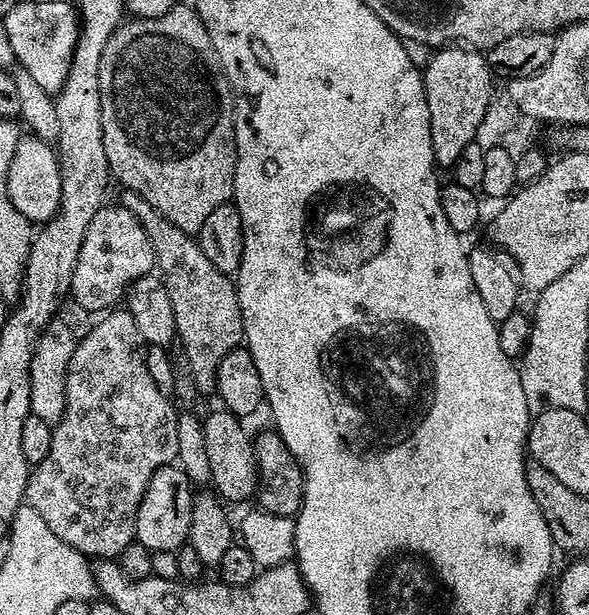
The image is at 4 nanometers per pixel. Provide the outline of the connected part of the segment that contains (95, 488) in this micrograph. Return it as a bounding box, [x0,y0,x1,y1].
[25,310,179,558]

